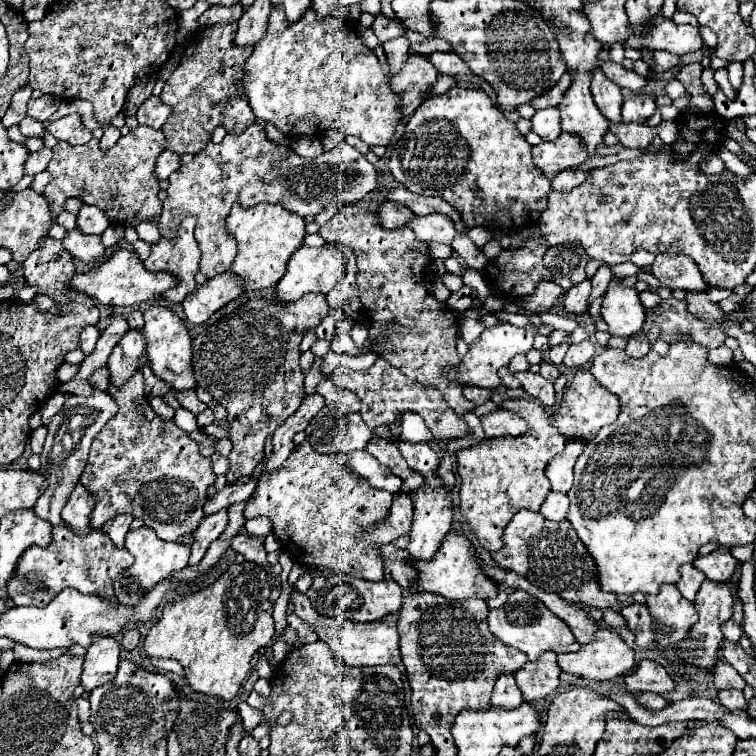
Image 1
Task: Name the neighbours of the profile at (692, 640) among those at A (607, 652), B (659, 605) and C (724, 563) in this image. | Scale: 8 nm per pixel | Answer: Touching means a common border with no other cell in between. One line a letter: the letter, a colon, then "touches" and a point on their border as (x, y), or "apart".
A: apart
B: touches (692, 624)
C: touches (716, 582)

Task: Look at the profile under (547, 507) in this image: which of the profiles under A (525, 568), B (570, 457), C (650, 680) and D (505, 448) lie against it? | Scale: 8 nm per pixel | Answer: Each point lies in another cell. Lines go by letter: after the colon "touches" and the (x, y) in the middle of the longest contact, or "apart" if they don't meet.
A: touches (550, 519)
B: touches (559, 491)
C: apart
D: touches (543, 500)

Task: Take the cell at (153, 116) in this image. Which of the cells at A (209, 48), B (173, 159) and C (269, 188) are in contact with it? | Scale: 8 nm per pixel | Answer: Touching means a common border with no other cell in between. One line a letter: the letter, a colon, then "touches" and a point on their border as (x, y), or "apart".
A: touches (169, 113)
B: apart
C: apart

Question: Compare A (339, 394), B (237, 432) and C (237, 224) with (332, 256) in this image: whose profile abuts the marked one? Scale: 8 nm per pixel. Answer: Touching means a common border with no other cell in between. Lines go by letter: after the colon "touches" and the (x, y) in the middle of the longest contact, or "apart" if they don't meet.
A: apart
B: touches (298, 298)
C: touches (286, 267)

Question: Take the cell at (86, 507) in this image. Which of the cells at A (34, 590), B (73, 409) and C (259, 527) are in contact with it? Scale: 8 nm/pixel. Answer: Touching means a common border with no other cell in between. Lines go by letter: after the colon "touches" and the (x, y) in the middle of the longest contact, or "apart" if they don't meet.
A: touches (77, 533)
B: touches (65, 504)
C: apart

